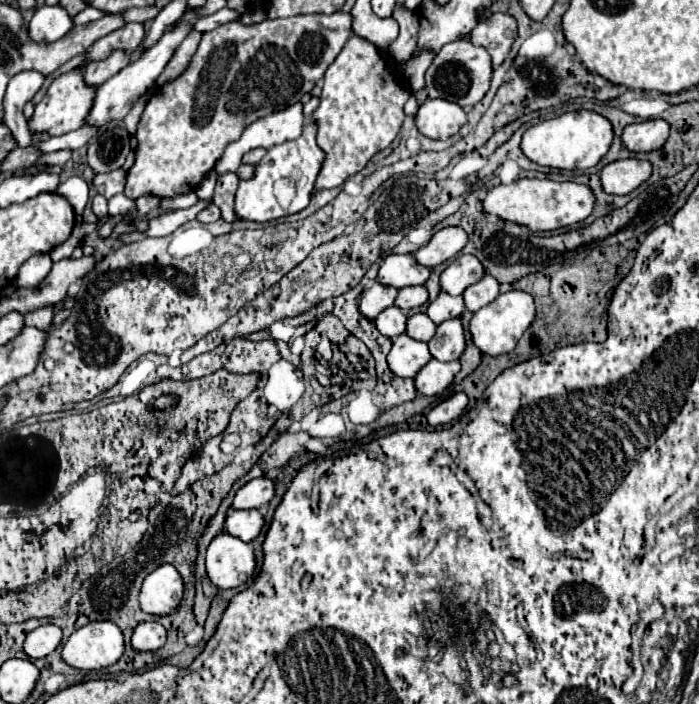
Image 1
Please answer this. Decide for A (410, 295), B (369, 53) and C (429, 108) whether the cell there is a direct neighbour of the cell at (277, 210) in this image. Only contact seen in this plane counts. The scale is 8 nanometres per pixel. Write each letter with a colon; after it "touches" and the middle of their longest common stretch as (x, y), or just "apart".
A: apart
B: touches (320, 149)
C: apart

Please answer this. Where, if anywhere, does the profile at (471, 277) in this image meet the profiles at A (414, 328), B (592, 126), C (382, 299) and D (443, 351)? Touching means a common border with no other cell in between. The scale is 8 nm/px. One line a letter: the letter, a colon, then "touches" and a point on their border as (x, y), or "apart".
A: apart
B: apart
C: apart
D: apart

